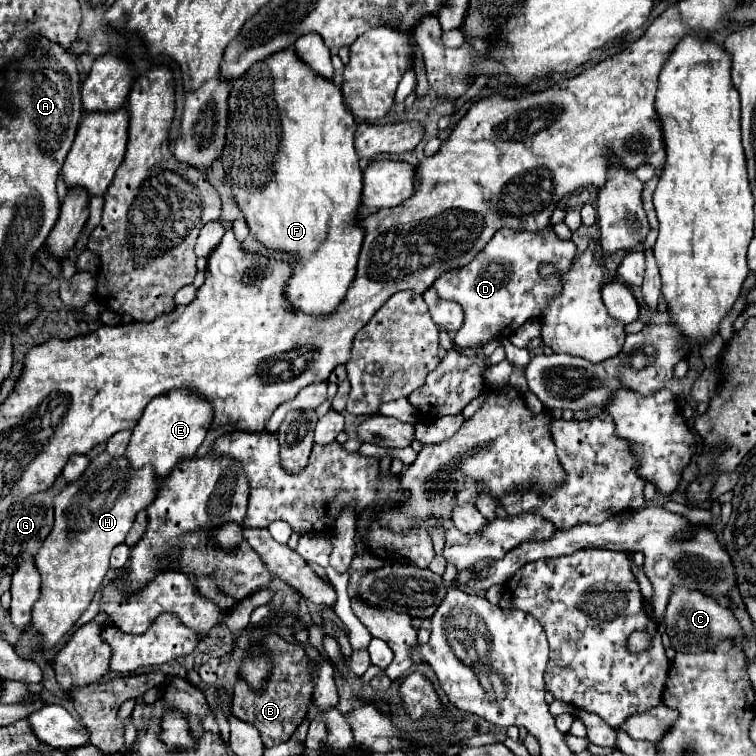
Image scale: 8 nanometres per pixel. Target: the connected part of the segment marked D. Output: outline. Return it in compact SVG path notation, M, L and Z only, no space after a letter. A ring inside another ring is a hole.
M546 227L542 231L536 233L528 233L528 231L514 231L514 229L500 229L490 243L486 245L486 249L482 253L476 255L476 259L472 263L468 263L464 269L454 269L444 273L432 287L436 289L436 293L442 299L448 301L456 301L458 305L462 305L464 309L464 325L460 327L460 331L456 333L456 347L460 349L482 349L486 347L492 339L496 339L498 335L502 337L512 335L522 323L526 323L528 319L540 317L544 313L544 309L550 305L552 297L560 295L562 289L562 279L560 275L568 273L568 269L572 267L572 261L576 259L576 245L572 241L562 241L556 237L552 227ZM542 265L550 265L554 267L560 275L550 275L550 277L542 277L540 275L540 267Z

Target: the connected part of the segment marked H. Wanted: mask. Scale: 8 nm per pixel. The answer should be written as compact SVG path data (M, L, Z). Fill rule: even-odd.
M100 453L86 473L54 499L56 521L34 561L42 575L40 599L32 609L32 627L42 641L40 651L52 651L88 609L108 573L112 549L124 543L136 513L154 501L156 489L158 479L150 465L132 471L124 457L110 459Z

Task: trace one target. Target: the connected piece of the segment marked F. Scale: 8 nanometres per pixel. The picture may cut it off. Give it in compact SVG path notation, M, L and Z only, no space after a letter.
M292 47L256 63L236 79L230 91L228 133L222 151L226 181L256 241L266 249L282 251L290 257L292 275L284 295L288 305L308 315L324 317L334 313L356 275L358 253L364 239L364 229L358 223L364 179L354 151L356 127L358 123L346 109L340 89L332 81L316 77L316 73L296 57Z

